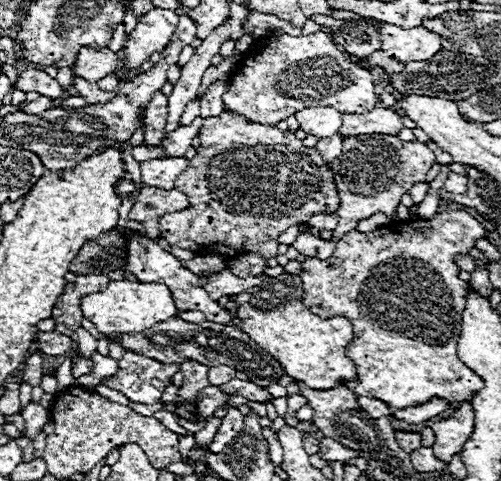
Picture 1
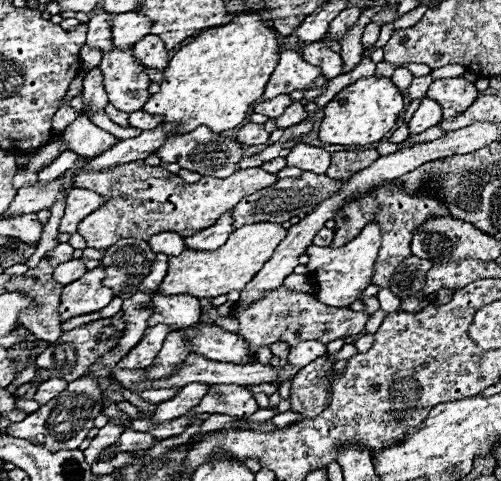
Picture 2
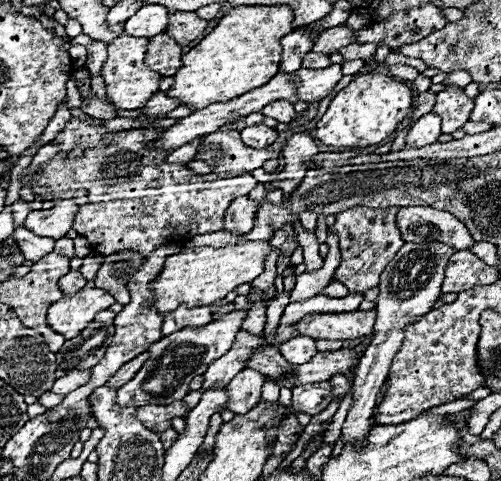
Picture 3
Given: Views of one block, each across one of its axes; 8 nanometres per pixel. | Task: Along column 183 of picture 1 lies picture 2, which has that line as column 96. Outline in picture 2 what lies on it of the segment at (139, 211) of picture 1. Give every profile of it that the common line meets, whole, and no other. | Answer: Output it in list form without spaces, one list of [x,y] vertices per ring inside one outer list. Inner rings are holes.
[[[72,188],[68,198],[66,198],[66,212],[60,220],[60,232],[76,232],[76,226],[88,216],[92,214],[92,210],[98,210],[100,204],[104,204],[104,196],[92,192],[92,190],[84,190],[84,188]]]

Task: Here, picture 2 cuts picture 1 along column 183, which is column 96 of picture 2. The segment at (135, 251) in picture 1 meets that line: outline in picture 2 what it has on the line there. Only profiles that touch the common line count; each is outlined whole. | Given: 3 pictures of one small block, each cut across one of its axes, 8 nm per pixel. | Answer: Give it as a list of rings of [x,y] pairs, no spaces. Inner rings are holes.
[[[98,264],[96,268],[88,270],[76,282],[66,284],[62,290],[60,306],[58,306],[60,320],[68,320],[68,318],[74,318],[80,314],[98,312],[104,306],[108,306],[108,302],[114,298],[114,294],[112,294],[112,290],[102,286],[104,278],[106,278],[104,266]]]

